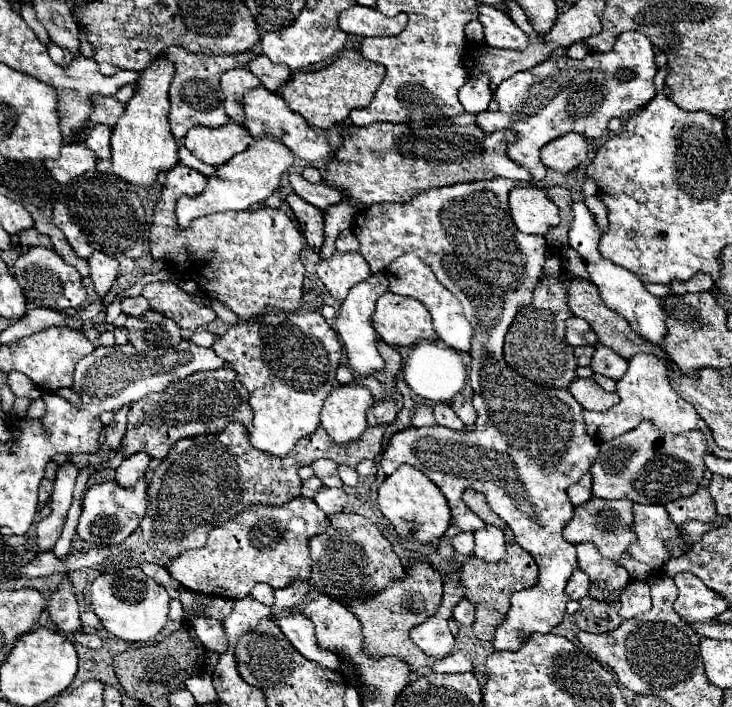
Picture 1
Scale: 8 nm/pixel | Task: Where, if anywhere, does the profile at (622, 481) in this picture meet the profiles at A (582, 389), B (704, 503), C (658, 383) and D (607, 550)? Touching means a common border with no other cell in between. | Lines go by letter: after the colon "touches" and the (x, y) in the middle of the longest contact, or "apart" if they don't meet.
A: apart
B: touches (684, 496)
C: touches (651, 424)
D: touches (613, 499)

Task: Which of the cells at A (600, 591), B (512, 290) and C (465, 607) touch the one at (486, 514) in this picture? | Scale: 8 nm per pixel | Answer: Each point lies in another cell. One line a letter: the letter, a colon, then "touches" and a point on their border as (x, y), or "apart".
A: apart
B: touches (486, 501)
C: apart

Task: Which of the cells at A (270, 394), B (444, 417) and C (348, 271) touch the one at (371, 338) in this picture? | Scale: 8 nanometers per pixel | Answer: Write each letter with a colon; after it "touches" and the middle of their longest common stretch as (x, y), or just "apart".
A: touches (338, 335)
B: apart
C: touches (354, 286)

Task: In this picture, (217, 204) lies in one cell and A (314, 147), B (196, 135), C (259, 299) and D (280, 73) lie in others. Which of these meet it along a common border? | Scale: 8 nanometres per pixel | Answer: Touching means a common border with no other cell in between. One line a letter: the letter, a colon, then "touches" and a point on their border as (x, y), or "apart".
A: touches (278, 141)
B: touches (235, 153)
C: touches (200, 216)
D: apart

